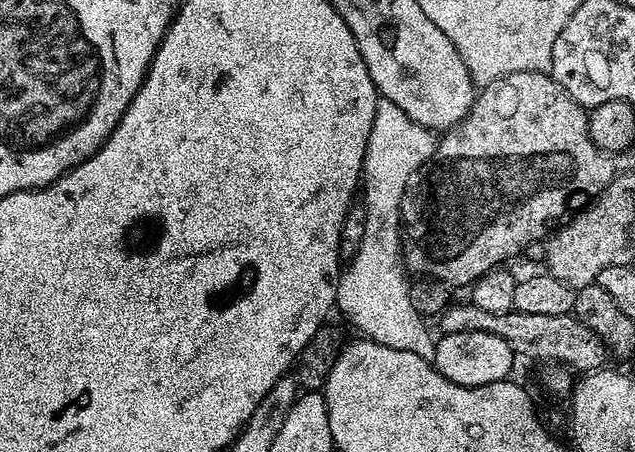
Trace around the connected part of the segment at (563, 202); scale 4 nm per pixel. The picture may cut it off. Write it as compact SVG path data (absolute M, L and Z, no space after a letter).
M516 72L515 74L507 74L503 78L491 82L486 88L480 89L476 93L469 113L454 128L448 129L438 139L433 159L423 169L425 196L429 199L429 205L426 206L421 220L417 216L409 215L406 215L403 220L403 228L407 233L408 239L409 236L413 239L410 244L408 241L404 245L403 263L410 273L418 272L416 274L418 277L439 280L448 286L454 286L454 284L472 286L493 269L500 269L506 263L504 260L509 260L512 256L519 255L528 244L533 244L536 240L541 239L541 241L544 241L547 233L554 225L572 217L580 212L586 204L596 200L597 195L619 175L617 160L618 157L616 155L599 150L595 146L595 142L591 142L588 111L582 108L579 102L575 102L575 98L571 98L571 94L567 94L567 90L563 90L563 86L559 86L559 82L555 82L549 72Z

